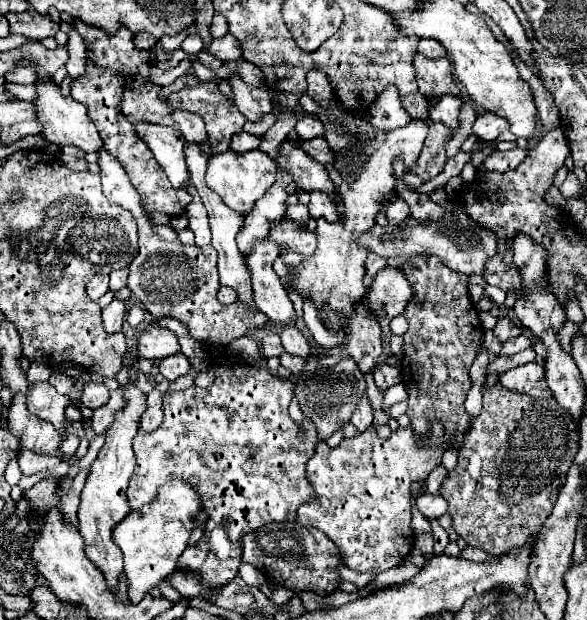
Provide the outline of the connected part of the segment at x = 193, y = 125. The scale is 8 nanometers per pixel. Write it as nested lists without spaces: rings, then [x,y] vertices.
[[[75,21],[75,29],[79,31],[79,35],[83,37],[87,51],[89,51],[89,61],[95,63],[97,67],[103,69],[111,69],[111,71],[119,71],[125,77],[125,93],[123,93],[123,101],[121,101],[121,113],[127,117],[129,123],[153,123],[153,125],[165,125],[165,127],[173,127],[177,131],[183,133],[187,143],[195,143],[203,149],[203,153],[207,157],[211,157],[211,147],[209,147],[209,139],[207,139],[207,131],[205,131],[205,123],[199,115],[193,113],[185,113],[185,111],[175,111],[175,107],[167,107],[167,101],[159,99],[159,85],[153,85],[149,81],[149,69],[151,69],[151,53],[149,51],[139,51],[133,45],[133,35],[131,31],[117,31],[117,35],[109,37],[103,35],[103,31],[99,31],[97,27],[87,27],[85,23]]]

